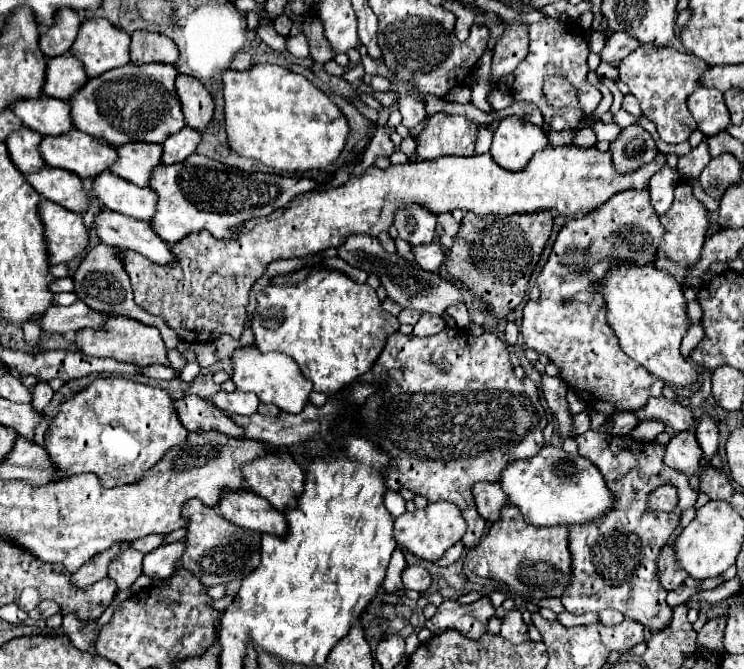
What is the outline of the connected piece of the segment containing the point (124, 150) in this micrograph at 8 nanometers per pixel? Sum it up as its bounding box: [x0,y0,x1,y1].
[110,143,162,187]

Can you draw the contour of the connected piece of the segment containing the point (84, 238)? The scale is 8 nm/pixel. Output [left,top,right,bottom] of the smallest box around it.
[40,199,90,265]

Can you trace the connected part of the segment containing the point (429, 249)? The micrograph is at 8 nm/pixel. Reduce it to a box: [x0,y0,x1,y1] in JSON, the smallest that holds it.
[414,243,446,273]

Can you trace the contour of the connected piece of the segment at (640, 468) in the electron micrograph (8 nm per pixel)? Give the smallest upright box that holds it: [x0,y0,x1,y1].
[562,431,699,629]

